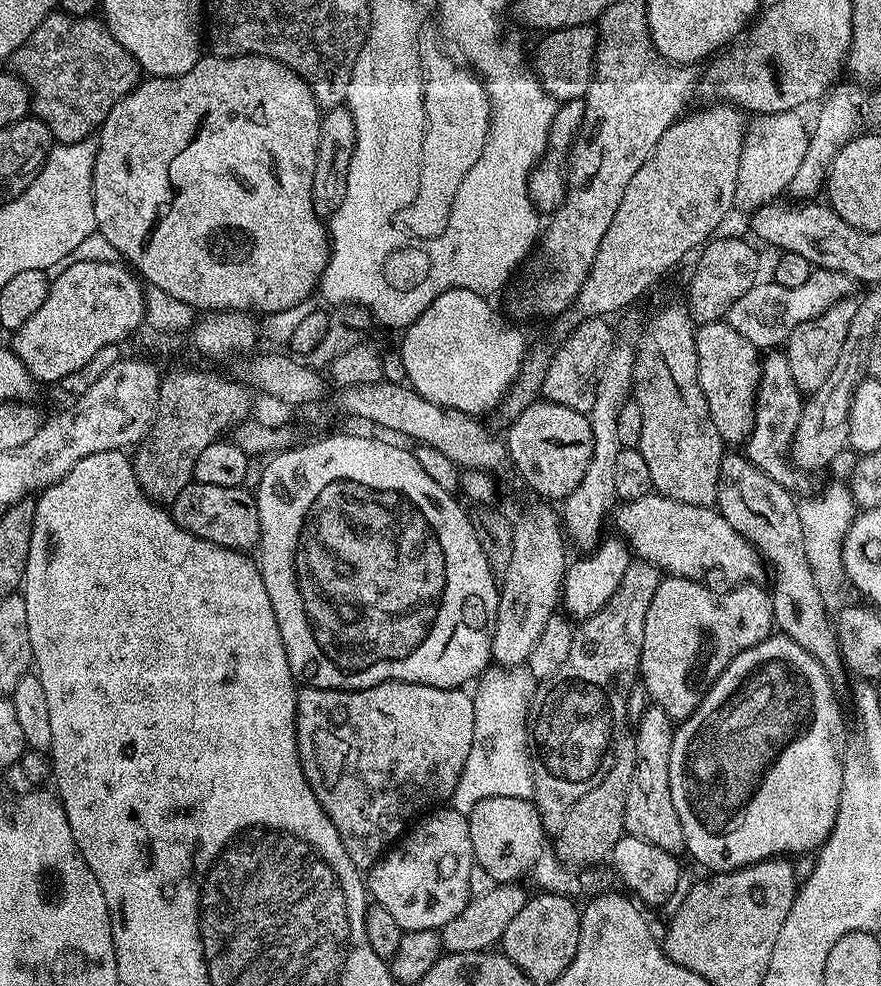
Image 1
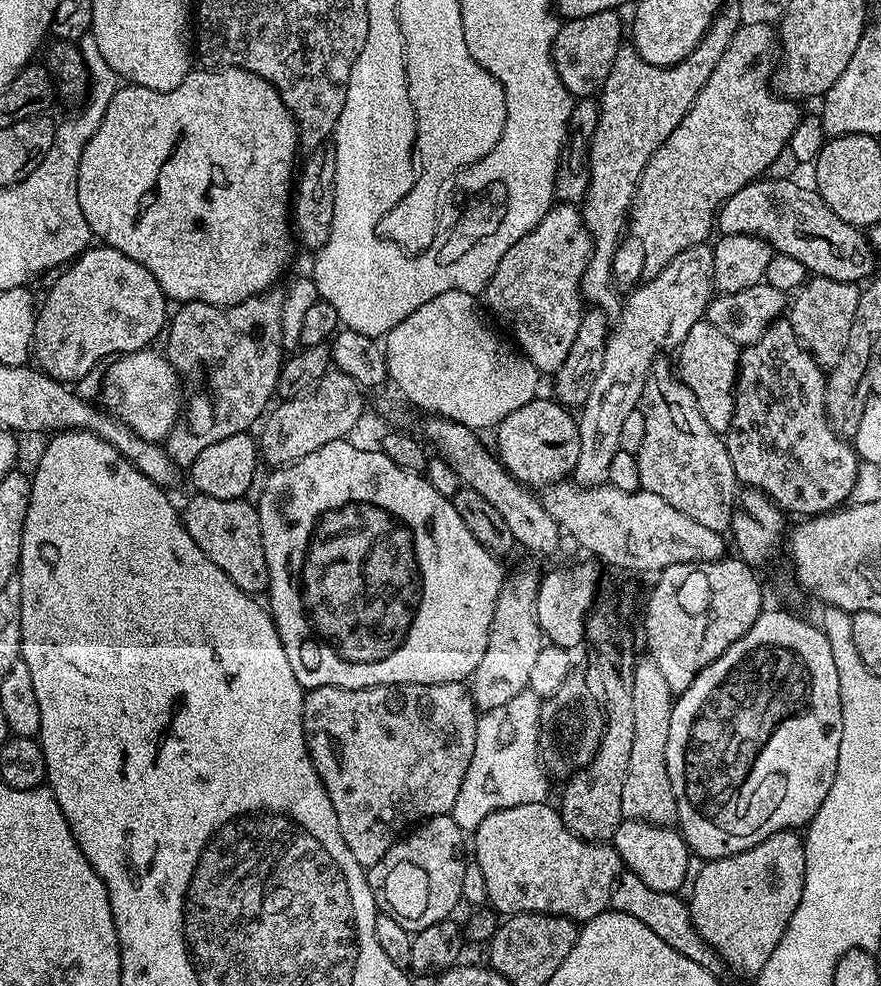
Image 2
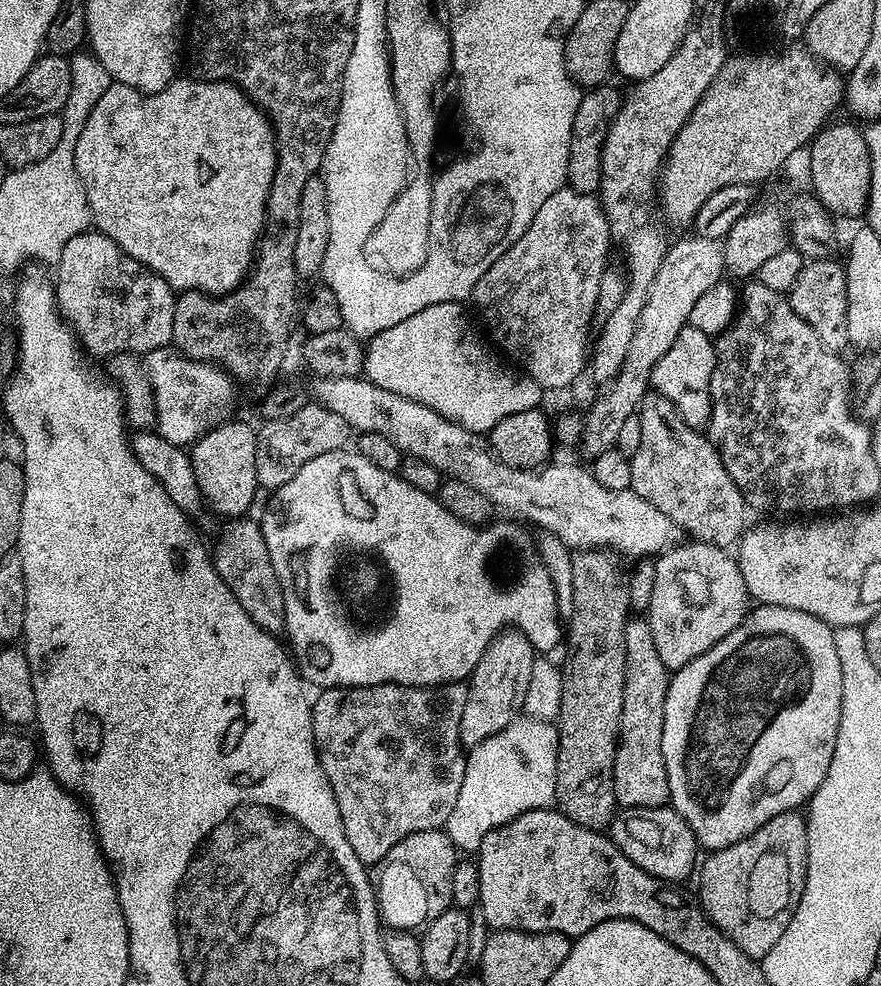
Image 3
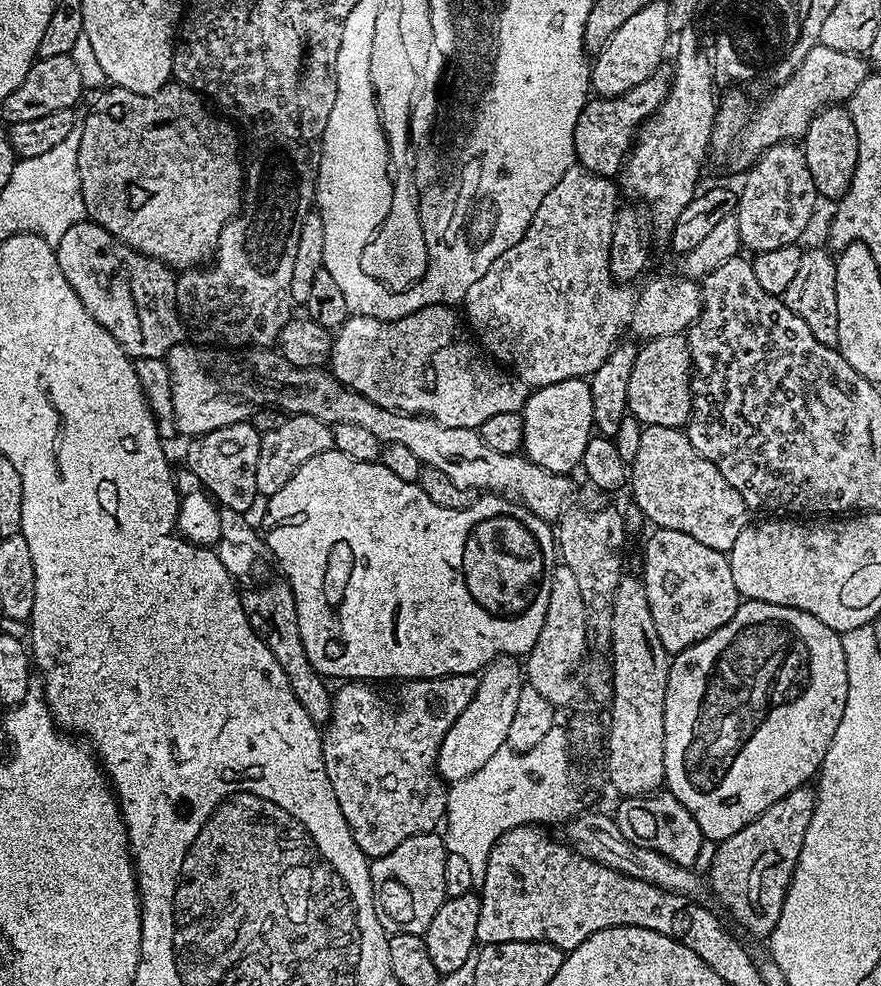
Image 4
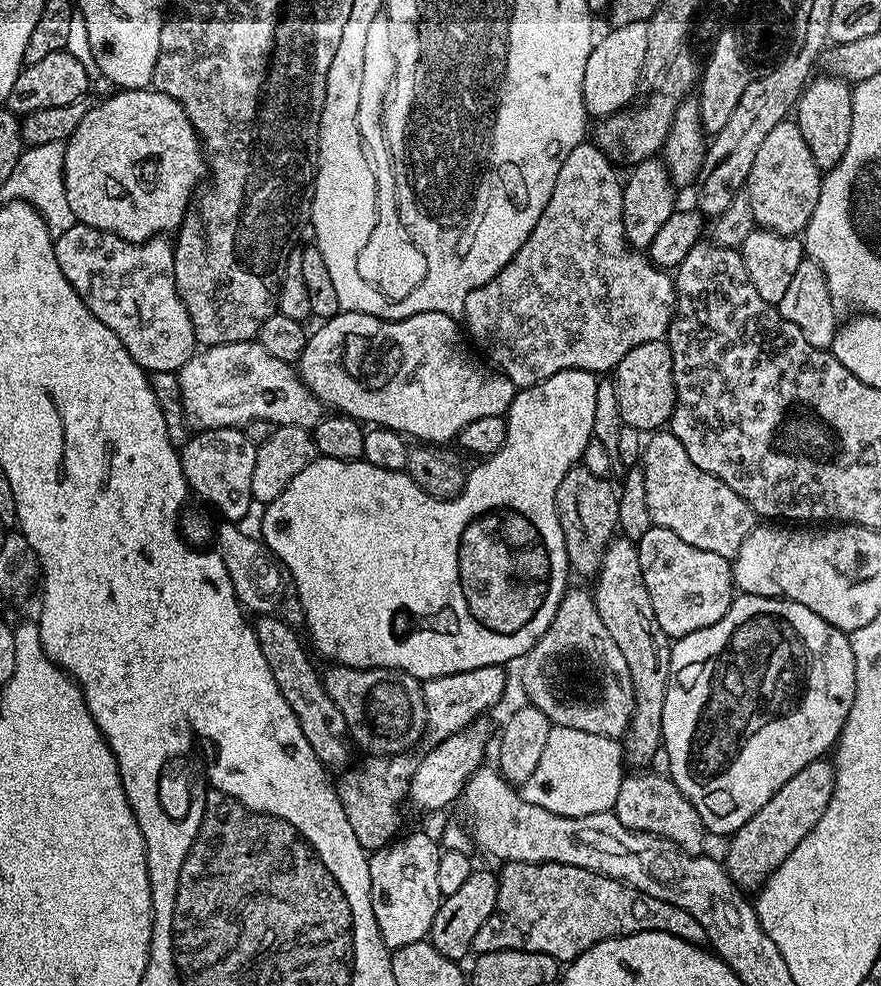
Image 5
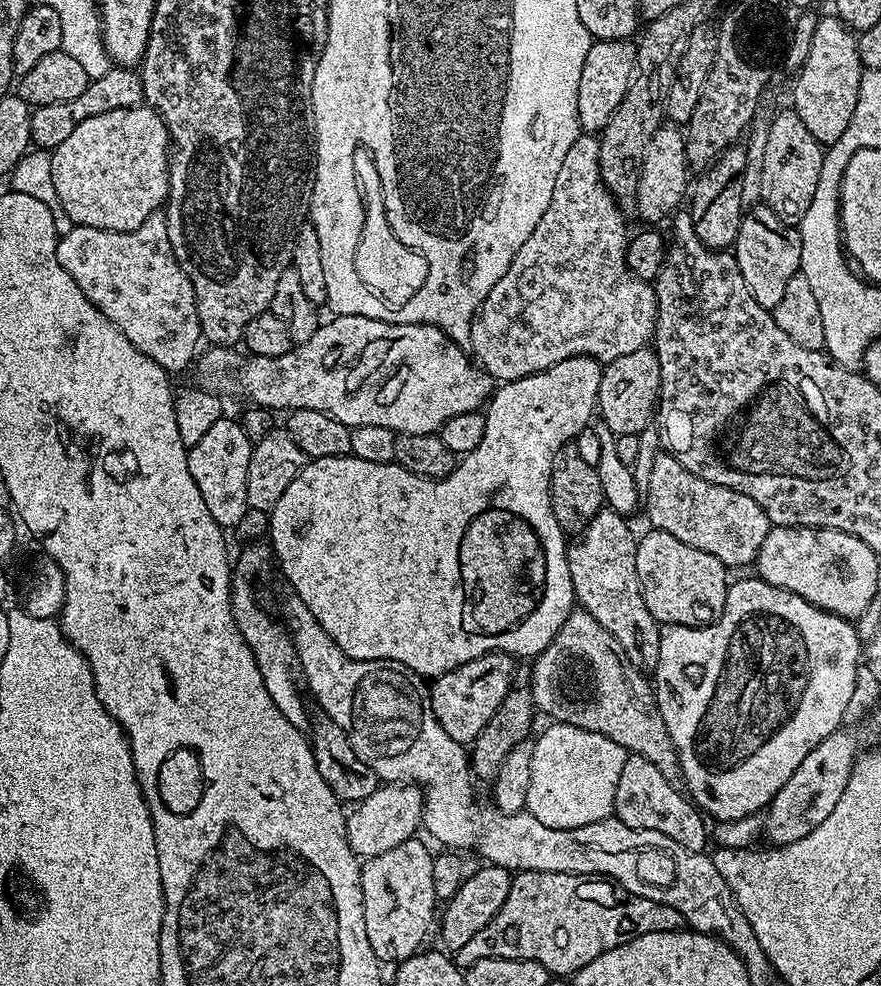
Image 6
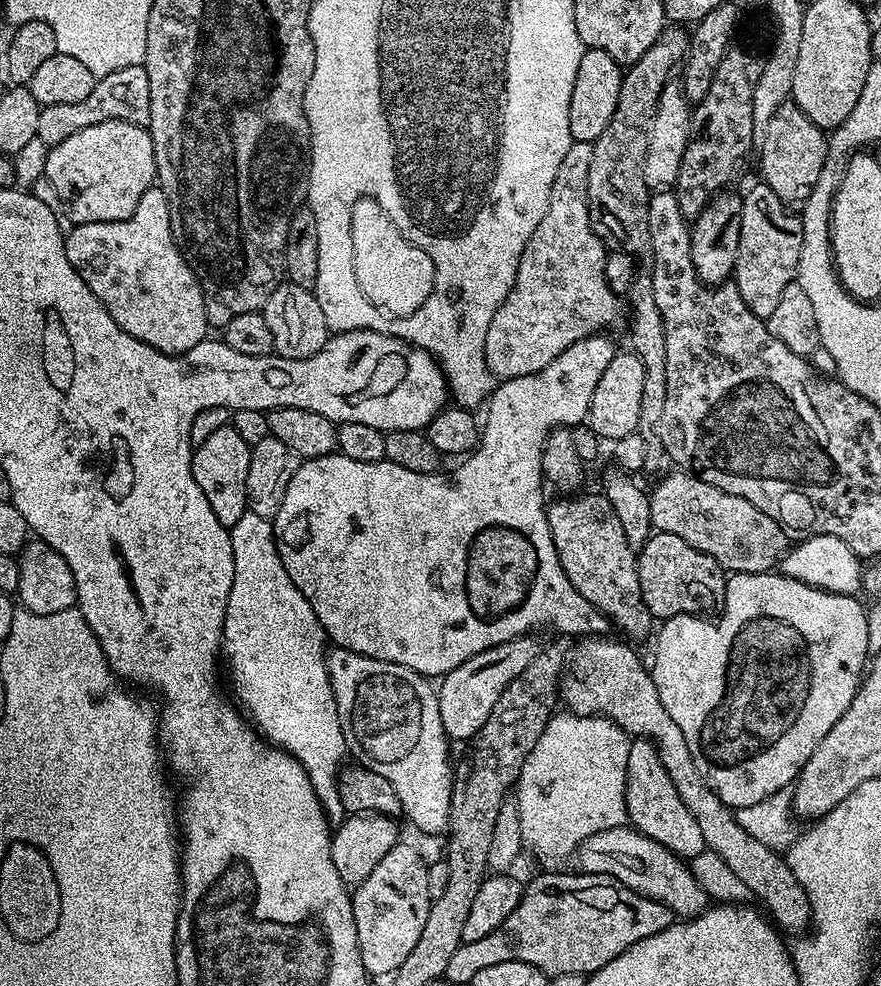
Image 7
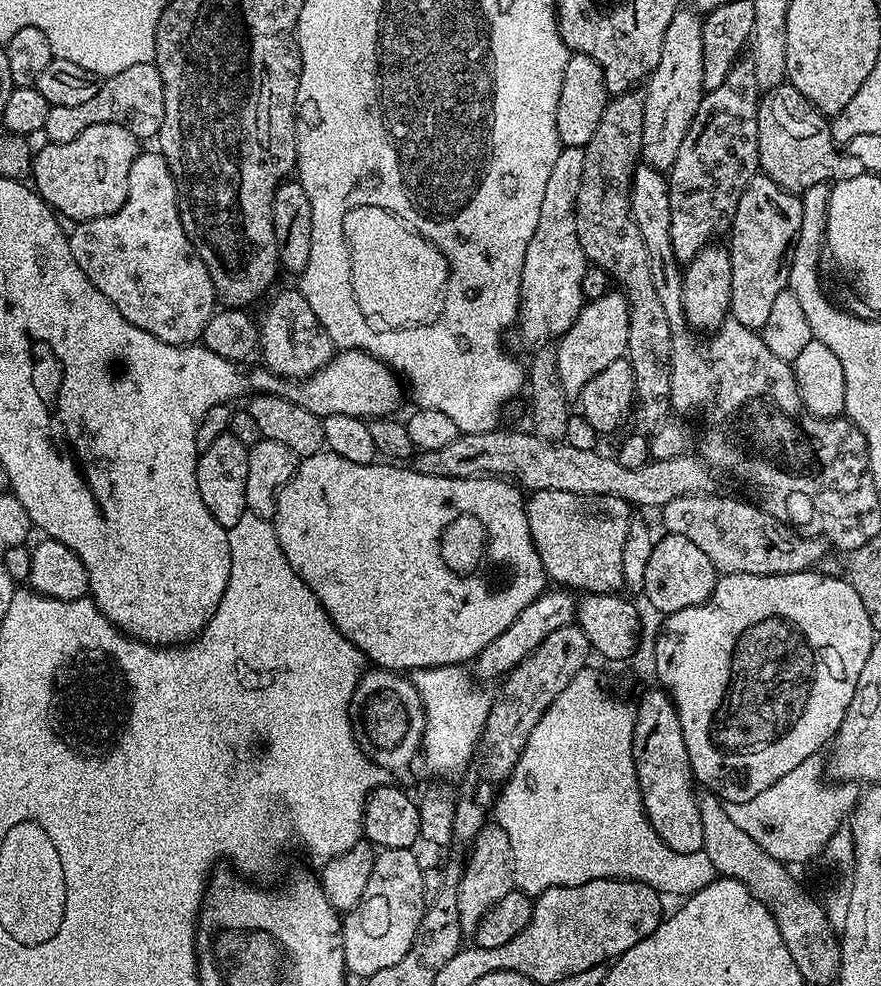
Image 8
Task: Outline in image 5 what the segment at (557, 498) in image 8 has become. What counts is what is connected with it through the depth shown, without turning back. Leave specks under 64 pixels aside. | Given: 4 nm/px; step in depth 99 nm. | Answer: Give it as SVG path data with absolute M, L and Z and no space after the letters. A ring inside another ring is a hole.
M614 538L608 543L606 554L602 558L600 571L594 577L594 595L596 609L602 617L602 626L614 638L618 650L626 658L626 667L630 669L630 682L634 686L634 710L628 730L622 737L624 759L633 769L640 770L661 751L662 706L666 702L666 686L670 674L670 637L658 626L654 618L654 606L650 606L650 594L642 578L642 566L638 558L638 547L633 541Z

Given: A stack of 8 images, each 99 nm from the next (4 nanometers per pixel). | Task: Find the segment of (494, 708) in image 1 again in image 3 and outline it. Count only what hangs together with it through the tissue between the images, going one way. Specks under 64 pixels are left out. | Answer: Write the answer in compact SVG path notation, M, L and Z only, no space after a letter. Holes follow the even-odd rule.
M517 718L511 720L497 736L471 745L464 761L462 791L446 825L448 837L456 849L461 853L479 853L480 844L492 828L518 818L518 814L551 808L556 804L559 741L560 730L555 723Z

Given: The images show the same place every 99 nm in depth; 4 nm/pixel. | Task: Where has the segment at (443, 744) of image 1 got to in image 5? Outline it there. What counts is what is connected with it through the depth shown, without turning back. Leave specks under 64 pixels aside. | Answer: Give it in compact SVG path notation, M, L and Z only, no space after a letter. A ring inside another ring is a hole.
M501 665L482 666L478 670L466 670L462 674L446 674L442 678L423 681L426 726L424 736L429 745L440 744L446 738L458 734L481 719L500 700L508 676ZM401 754L399 756L368 756L355 768L349 767L343 773L344 776L336 784L336 793L342 802L342 810L346 810L346 818L350 818L350 826L354 830L354 838L366 850L386 848L388 844L397 839L400 828L400 803L405 803L408 795L408 783L416 772L417 761L411 760L411 755Z

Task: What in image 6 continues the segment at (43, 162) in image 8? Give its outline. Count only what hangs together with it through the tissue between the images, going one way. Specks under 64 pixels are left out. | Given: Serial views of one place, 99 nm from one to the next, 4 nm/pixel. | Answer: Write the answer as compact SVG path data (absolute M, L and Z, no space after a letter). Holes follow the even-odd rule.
M141 106L106 110L95 118L86 118L63 141L62 146L51 149L54 190L58 190L58 202L66 210L73 225L94 226L98 230L129 232L138 230L150 214L165 207L168 198L168 161L170 141L164 119L155 108Z

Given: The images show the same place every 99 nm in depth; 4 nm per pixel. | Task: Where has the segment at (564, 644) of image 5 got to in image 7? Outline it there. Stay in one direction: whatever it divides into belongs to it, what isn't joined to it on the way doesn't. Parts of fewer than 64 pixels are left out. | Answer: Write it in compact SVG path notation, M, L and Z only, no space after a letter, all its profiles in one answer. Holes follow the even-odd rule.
M593 634L581 639L577 648L575 645L566 665L566 674L560 677L558 696L563 707L578 716L604 716L613 720L629 737L652 741L660 752L662 766L666 766L666 774L670 774L670 782L674 782L674 790L678 790L678 798L686 802L686 810L694 814L702 830L705 849L718 854L718 858L722 858L726 866L742 878L749 893L765 904L763 907L781 929L803 933L811 925L812 907L806 898L806 890L802 890L798 878L794 878L787 859L777 849L768 848L750 835L737 813L724 804L710 786L706 786L702 774L698 774L698 766L694 766L682 730L678 730L678 722L666 714L666 706L662 706L662 698L658 698L658 686L654 686L645 661L644 664L640 661L631 643L608 638L604 634Z

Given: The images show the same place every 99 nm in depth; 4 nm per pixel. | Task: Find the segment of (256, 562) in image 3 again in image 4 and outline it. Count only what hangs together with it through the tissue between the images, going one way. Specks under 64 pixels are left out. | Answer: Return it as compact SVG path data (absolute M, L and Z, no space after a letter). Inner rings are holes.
M287 582L279 583L268 584L265 588L253 587L248 590L253 592L245 591L240 601L250 626L256 631L258 638L266 642L270 654L278 658L278 666L282 666L282 671L290 682L290 690L294 690L294 698L302 702L302 710L310 714L317 726L323 726L332 713L333 693L330 688L328 692L329 685L325 677L317 674L314 666L310 666L310 658L306 658L306 646L302 646L302 630L298 630L298 606L294 602L292 587Z

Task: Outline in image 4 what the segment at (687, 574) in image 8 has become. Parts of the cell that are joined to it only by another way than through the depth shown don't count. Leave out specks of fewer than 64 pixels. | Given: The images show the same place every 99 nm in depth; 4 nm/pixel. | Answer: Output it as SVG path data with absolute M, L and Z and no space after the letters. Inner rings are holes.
M656 528L653 533L644 544L642 579L654 630L658 630L658 639L669 654L675 654L726 626L734 618L742 597L735 588L731 562L725 553L702 546L690 534L682 534L682 530Z

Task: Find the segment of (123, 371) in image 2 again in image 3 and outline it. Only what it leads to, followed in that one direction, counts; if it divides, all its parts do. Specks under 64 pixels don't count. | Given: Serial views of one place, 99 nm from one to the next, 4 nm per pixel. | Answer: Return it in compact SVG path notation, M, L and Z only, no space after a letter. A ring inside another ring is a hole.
M172 346L155 348L143 357L143 361L154 390L155 431L167 442L191 446L208 429L225 423L233 415L238 384L223 368L204 360L191 360Z

